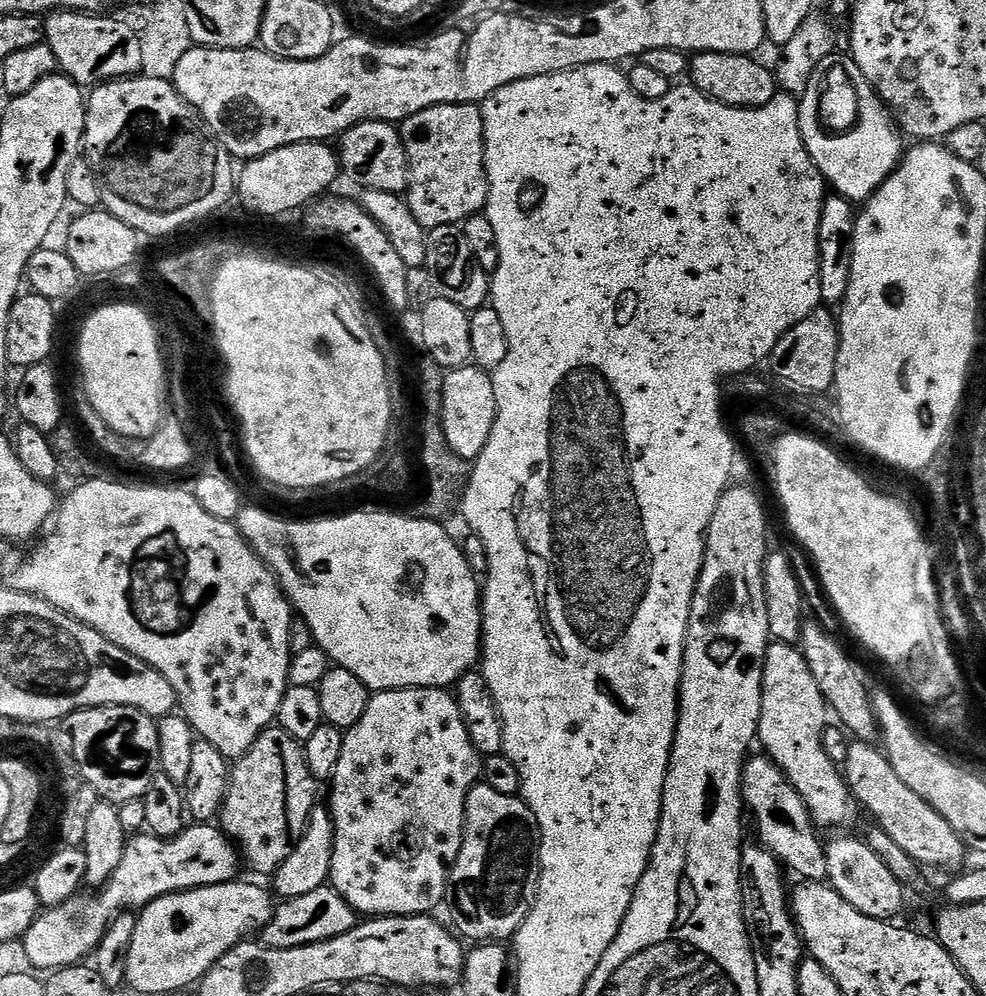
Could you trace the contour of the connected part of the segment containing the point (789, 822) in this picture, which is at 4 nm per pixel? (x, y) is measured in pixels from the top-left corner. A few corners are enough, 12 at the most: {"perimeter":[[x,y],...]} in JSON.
{"perimeter":[[767,755],[740,787],[759,843],[804,882],[828,879],[808,807]]}

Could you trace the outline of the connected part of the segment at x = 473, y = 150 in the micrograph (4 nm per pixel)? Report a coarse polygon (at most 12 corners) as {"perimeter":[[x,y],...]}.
{"perimeter":[[430,106],[399,125],[425,230],[488,207],[484,114]]}

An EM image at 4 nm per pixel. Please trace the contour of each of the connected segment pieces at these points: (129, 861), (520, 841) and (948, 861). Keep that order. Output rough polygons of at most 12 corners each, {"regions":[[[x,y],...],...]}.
{"regions":[[[212,822],[133,835],[98,890],[41,911],[33,969],[79,964],[129,910],[241,875]],[[483,782],[448,877],[451,927],[511,941],[539,880],[534,814]],[[870,742],[849,743],[842,775],[917,865],[966,853],[955,830]]]}

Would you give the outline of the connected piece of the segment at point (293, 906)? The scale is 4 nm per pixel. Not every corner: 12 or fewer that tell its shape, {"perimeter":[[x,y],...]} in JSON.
{"perimeter":[[334,889],[277,903],[267,947],[310,946],[346,934],[358,913]]}

